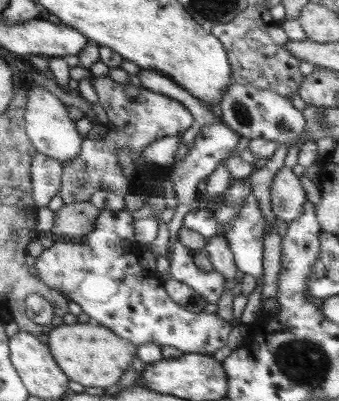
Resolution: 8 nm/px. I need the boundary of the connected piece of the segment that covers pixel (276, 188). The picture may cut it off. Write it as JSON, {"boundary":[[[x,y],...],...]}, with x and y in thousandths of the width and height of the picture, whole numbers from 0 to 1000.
{"boundary":[[[829,419],[796,469],[796,506],[805,534],[844,551],[879,546],[900,526],[906,489],[894,464],[858,419]]]}

